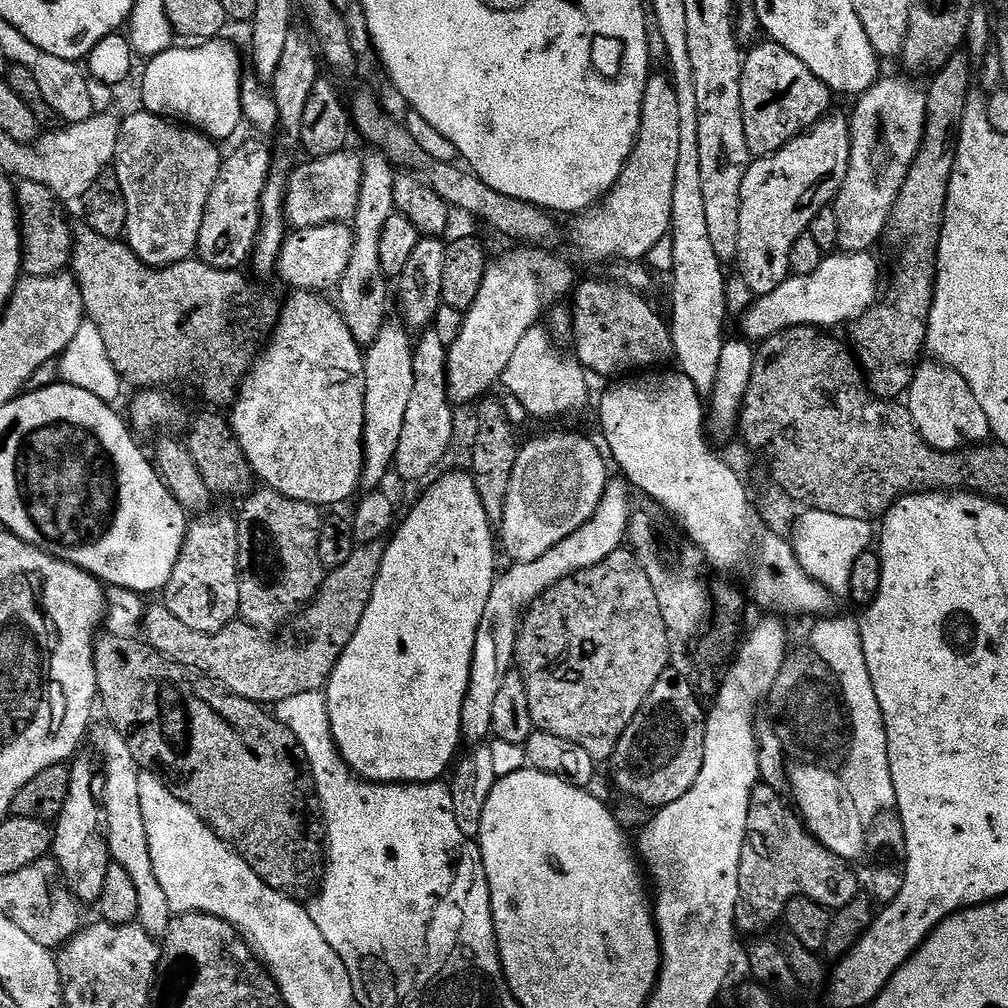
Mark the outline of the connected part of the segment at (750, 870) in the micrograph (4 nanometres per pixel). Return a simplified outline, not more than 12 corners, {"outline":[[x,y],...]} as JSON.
{"outline":[[752,791],[736,927],[764,931],[803,897],[835,910],[857,873],[791,807]]}

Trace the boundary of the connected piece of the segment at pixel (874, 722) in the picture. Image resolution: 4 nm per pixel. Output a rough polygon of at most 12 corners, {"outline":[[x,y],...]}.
{"outline":[[824,618],[811,651],[848,713],[844,795],[871,822],[896,807],[886,726],[860,629]]}

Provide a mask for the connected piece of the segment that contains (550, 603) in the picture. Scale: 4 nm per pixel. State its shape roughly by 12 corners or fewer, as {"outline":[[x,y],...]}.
{"outline":[[622,547],[528,609],[541,732],[611,761],[670,666]]}

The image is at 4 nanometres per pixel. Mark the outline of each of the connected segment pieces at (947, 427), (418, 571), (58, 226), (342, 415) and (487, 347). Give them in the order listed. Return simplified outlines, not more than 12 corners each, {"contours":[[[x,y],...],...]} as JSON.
{"contours":[[[936,362],[917,367],[908,415],[932,451],[990,436],[967,382]],[[452,472],[387,541],[326,685],[359,779],[457,759],[498,544]],[[40,182],[15,185],[22,268],[58,276],[72,263],[73,225]],[[293,291],[230,423],[257,481],[364,479],[365,353]],[[551,251],[493,259],[458,342],[448,399],[484,398],[524,335],[577,287]]]}

